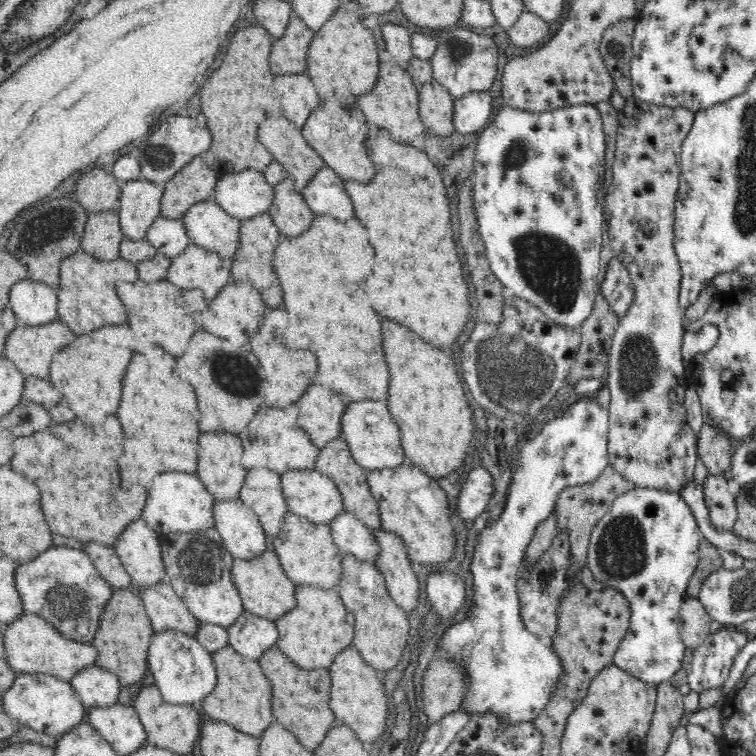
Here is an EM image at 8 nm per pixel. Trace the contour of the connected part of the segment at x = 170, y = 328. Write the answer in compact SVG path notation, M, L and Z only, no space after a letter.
M120 281L116 286L117 296L128 312L130 326L136 332L136 336L146 334L148 340L154 344L160 344L166 352L180 356L184 352L184 344L188 344L188 336L196 332L196 322L188 316L184 310L184 298L177 286L172 286L170 282L123 282Z

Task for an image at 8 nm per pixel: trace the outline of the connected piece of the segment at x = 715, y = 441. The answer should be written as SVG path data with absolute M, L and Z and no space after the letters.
M704 424L697 440L697 452L708 468L708 474L722 474L730 468L732 442L714 426Z

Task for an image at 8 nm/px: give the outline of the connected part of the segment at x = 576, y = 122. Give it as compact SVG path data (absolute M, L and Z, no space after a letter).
M504 104L500 106L494 120L489 122L477 140L477 149L474 154L472 172L473 181L473 203L476 206L476 218L478 218L478 230L480 230L481 242L484 243L485 258L488 266L498 283L502 285L505 293L528 301L535 305L548 318L566 327L580 327L586 321L595 308L596 296L598 296L598 275L600 274L600 259L602 256L602 222L604 222L603 204L604 196L604 130L602 130L602 119L595 105L578 104L576 106L557 108L549 111L530 112L515 109Z

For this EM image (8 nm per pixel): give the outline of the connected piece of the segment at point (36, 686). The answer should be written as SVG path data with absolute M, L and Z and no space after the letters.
M18 673L16 680L2 692L1 706L13 719L29 727L32 732L45 732L55 737L76 728L76 724L84 720L84 705L70 682L44 673Z

